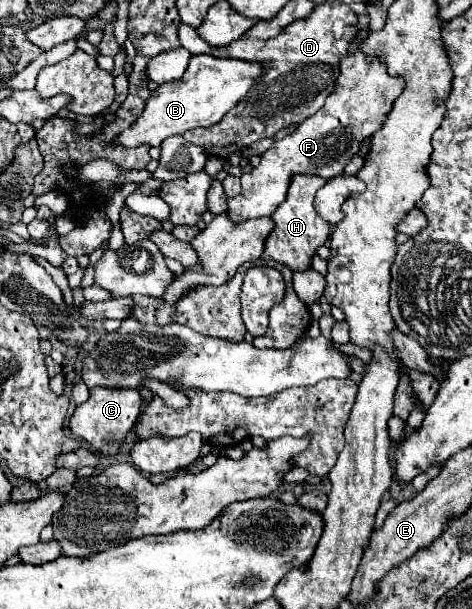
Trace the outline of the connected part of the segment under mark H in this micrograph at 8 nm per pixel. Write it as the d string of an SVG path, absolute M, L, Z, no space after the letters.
M293 175L291 185L287 191L287 199L279 205L275 215L271 217L275 227L269 233L265 241L265 255L277 263L287 265L293 271L309 269L311 255L317 251L319 245L323 245L331 233L331 225L319 217L315 211L315 193L325 185L325 179L319 175Z

